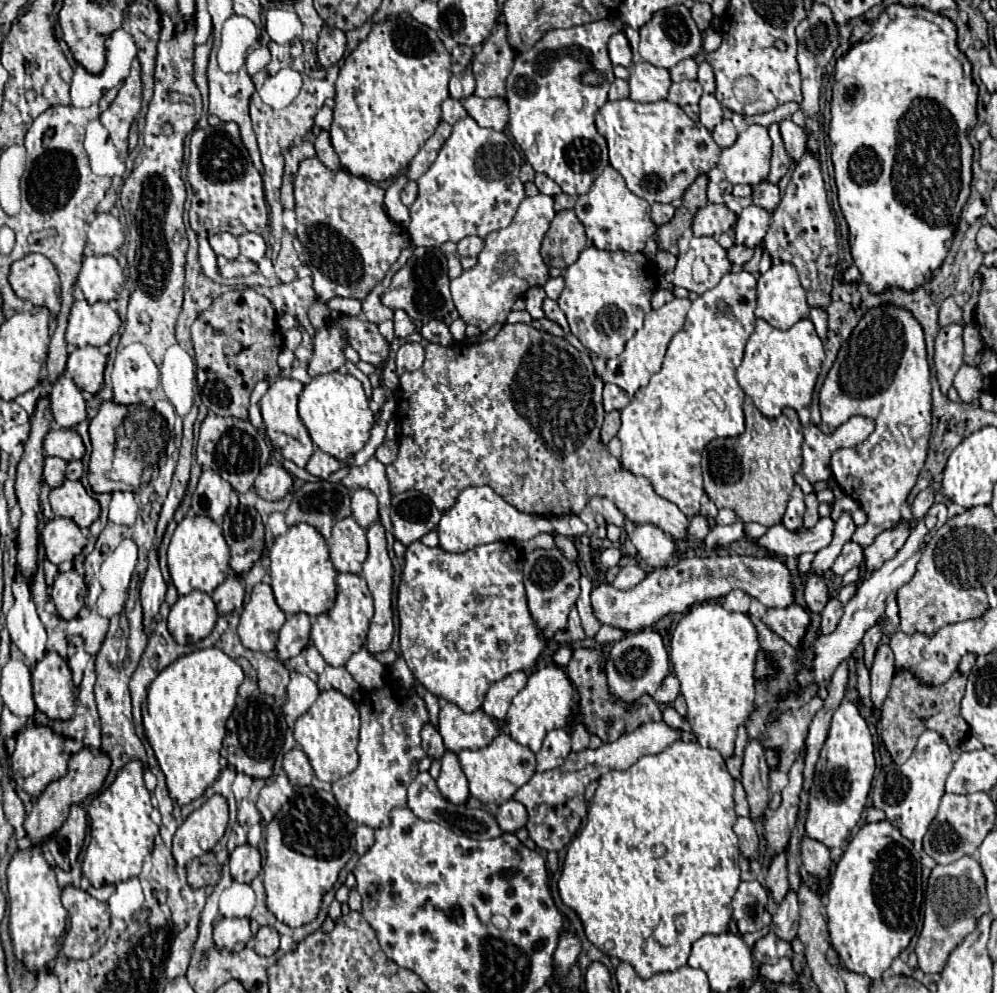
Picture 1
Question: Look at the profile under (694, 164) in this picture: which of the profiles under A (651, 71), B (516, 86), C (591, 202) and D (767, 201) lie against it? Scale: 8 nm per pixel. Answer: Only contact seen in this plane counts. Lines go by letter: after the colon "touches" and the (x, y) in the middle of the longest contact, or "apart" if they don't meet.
A: touches (646, 102)
B: touches (601, 134)
C: touches (627, 185)
D: apart

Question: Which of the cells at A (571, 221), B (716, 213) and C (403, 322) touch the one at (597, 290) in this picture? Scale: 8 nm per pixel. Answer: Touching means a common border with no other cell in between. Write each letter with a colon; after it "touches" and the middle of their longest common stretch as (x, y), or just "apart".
A: touches (578, 256)
B: apart
C: apart

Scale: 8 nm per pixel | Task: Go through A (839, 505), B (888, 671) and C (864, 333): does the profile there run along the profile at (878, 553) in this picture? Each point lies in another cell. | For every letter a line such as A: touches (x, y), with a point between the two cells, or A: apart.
A: apart
B: apart
C: touches (881, 532)

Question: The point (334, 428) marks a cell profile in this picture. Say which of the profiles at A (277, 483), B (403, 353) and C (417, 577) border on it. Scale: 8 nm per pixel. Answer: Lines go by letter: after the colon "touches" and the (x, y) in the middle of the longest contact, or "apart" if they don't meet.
A: apart
B: apart
C: apart

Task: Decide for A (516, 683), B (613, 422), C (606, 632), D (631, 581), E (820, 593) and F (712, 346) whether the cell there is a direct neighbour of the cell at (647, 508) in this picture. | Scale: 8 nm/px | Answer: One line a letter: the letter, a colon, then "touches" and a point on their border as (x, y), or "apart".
A: apart
B: touches (600, 435)
C: apart
D: apart
E: apart
F: touches (653, 488)

